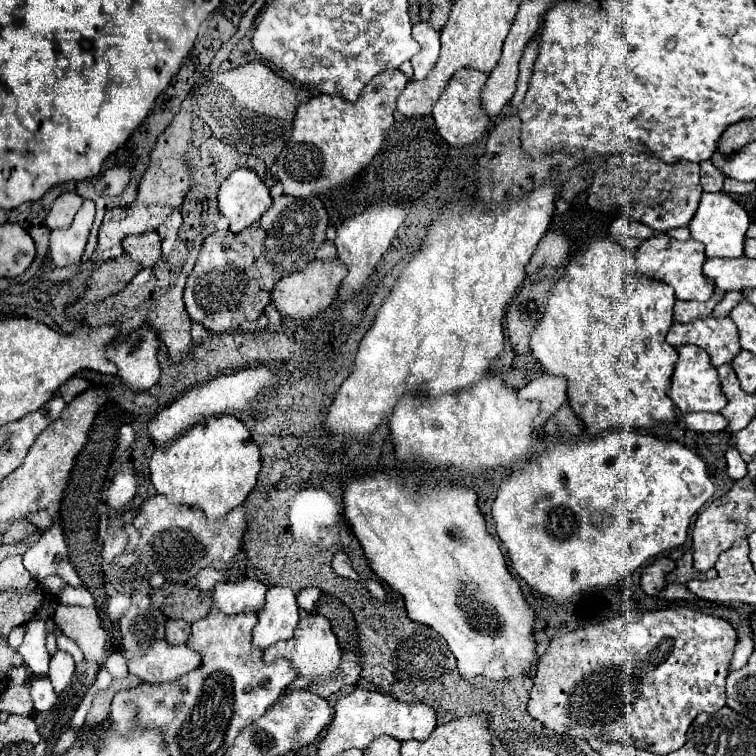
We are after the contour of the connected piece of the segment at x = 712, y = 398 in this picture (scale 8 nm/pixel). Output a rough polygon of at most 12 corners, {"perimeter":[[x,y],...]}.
{"perimeter":[[680,345],[668,397],[682,413],[726,405],[716,367]]}

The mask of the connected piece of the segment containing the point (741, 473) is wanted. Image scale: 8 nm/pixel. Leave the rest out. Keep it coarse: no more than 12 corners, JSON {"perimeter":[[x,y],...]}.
{"perimeter":[[736,447],[726,451],[728,475],[732,479],[746,477],[746,463]]}

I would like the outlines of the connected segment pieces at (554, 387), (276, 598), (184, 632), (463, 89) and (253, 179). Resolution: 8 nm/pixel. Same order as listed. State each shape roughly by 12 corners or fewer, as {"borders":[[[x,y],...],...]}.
{"borders":[[[542,375],[520,395],[552,417],[568,399],[564,377]],[[270,587],[252,645],[266,651],[294,637],[296,595]],[[170,619],[166,623],[166,641],[186,643],[190,625]],[[458,69],[434,105],[438,133],[470,145],[488,127],[486,73]],[[236,169],[218,191],[234,233],[260,221],[270,203],[256,171]]]}

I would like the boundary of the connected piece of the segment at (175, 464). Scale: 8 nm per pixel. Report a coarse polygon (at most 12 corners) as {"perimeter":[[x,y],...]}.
{"perimeter":[[206,417],[150,459],[150,481],[208,519],[242,505],[260,447]]}

